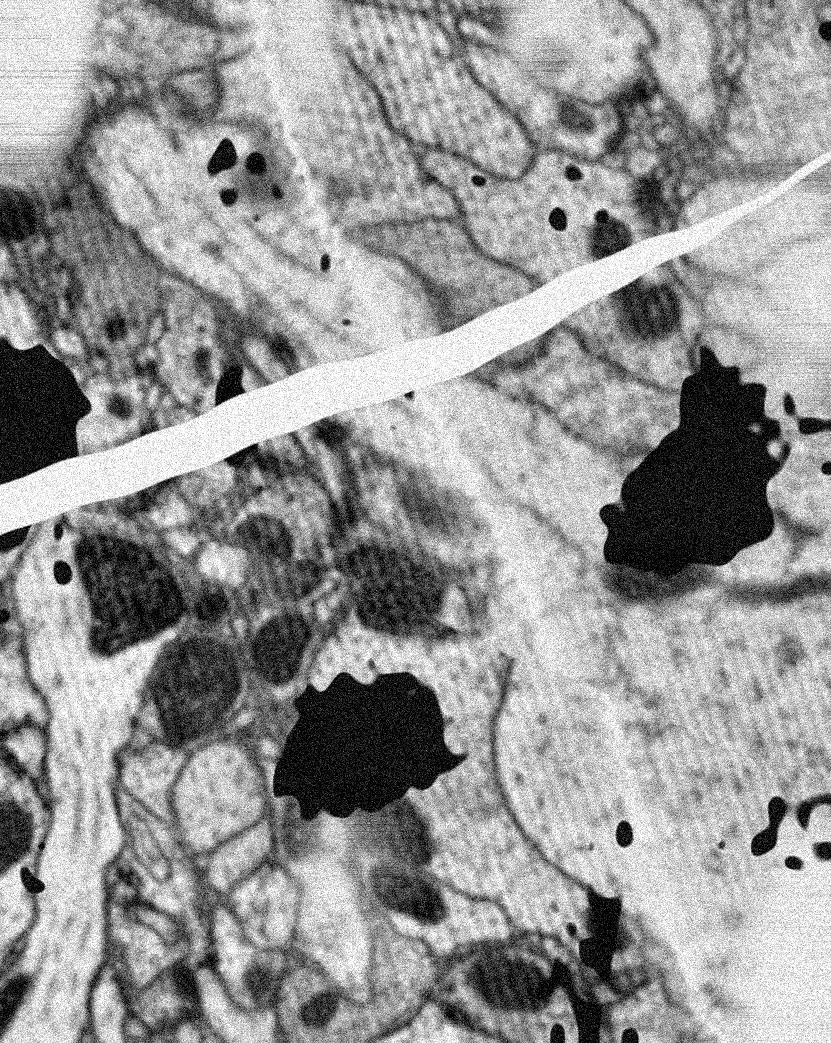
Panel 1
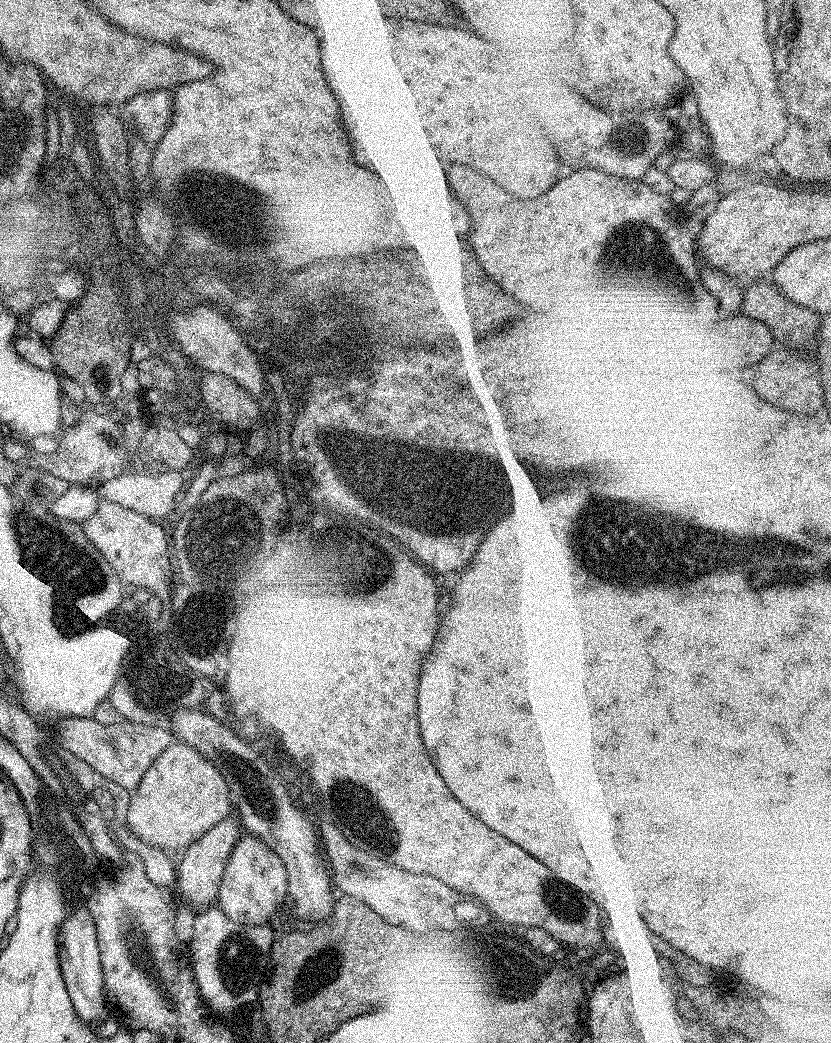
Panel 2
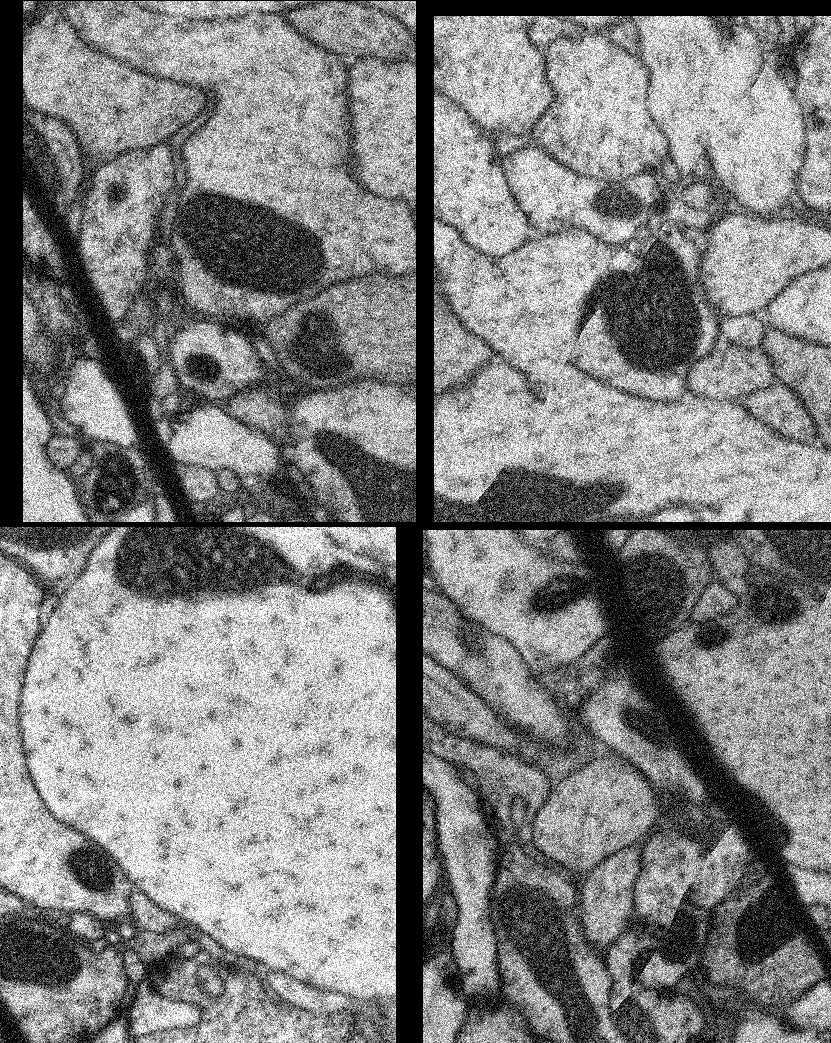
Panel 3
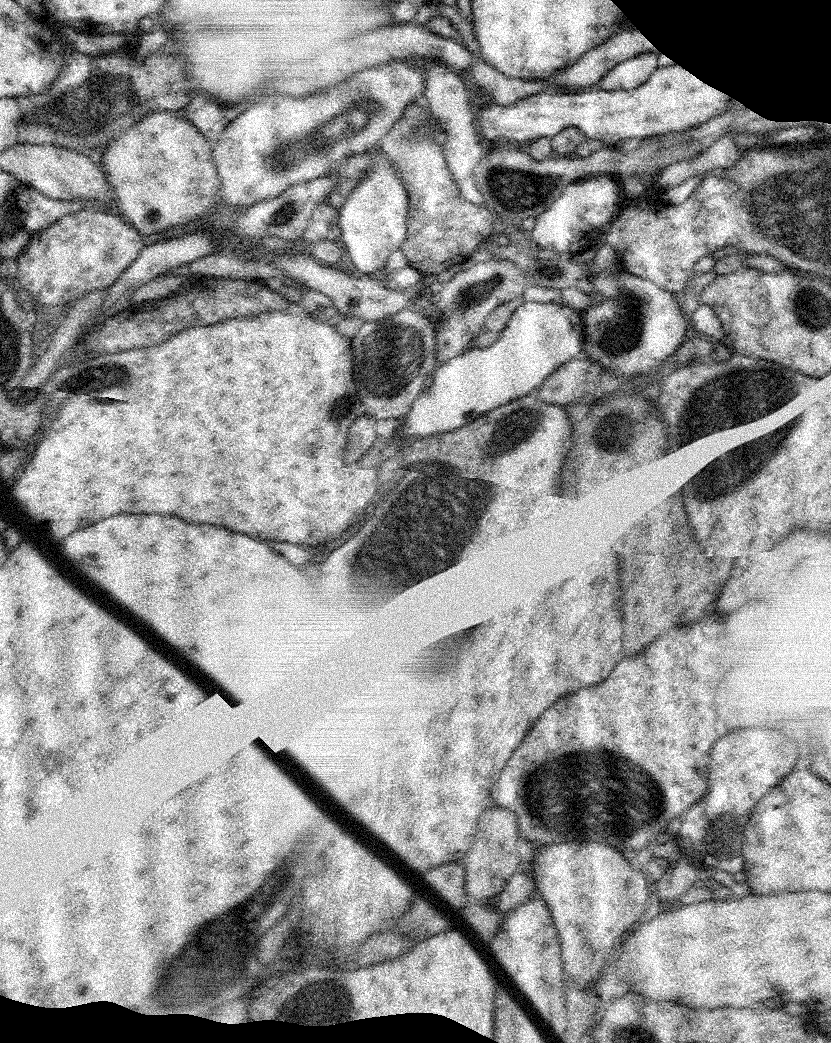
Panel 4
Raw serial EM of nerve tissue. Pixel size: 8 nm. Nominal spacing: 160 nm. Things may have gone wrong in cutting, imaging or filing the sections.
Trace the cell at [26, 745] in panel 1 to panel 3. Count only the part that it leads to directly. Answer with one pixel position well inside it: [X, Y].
[471, 851]

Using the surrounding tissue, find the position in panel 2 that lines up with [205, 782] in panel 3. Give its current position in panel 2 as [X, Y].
[642, 774]

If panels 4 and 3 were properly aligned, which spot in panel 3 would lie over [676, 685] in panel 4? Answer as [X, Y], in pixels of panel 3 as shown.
[482, 296]

